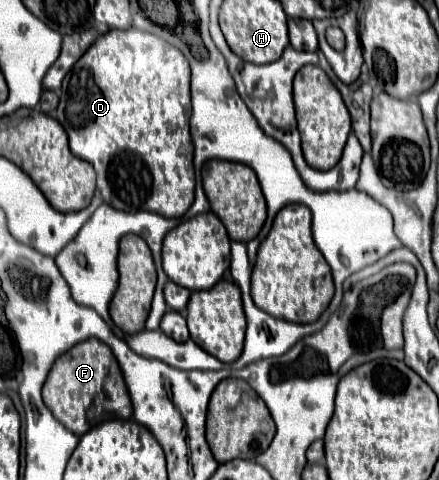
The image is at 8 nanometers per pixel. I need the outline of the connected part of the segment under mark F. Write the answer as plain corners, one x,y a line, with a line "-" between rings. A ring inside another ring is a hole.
99,339
81,341
69,349
67,355
61,355
55,361
43,385
43,401
53,415
77,437
85,435
99,421
129,419
133,415
133,405
121,367
113,351

